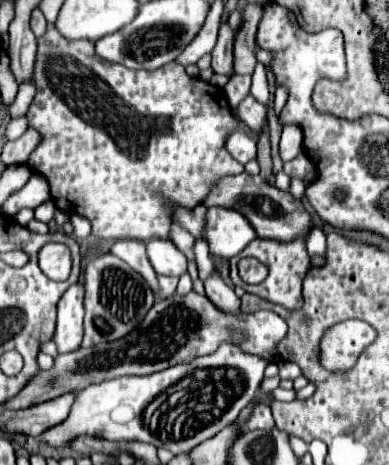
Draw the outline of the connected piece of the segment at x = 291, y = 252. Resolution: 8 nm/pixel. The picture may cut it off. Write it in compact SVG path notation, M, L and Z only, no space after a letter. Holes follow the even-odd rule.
M256 238L240 254L230 258L230 278L232 278L234 286L242 286L246 292L256 294L256 296L260 296L264 300L270 300L272 304L278 304L278 306L288 308L288 310L302 308L302 278L308 274L310 268L312 268L312 260L310 260L310 254L308 254L304 242L274 242L274 240ZM244 256L254 256L254 258L258 258L260 262L264 262L270 268L270 274L268 274L268 278L264 282L256 284L256 286L250 286L250 284L240 280L236 264Z

